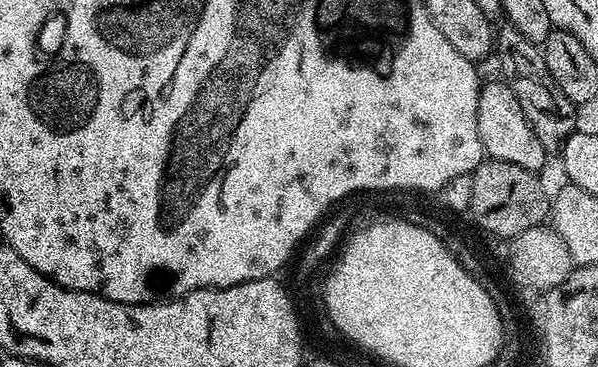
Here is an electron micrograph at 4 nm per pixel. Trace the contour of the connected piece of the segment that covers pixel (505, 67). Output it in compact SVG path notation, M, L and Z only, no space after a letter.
M504 23L502 27L503 29L498 29L493 45L494 55L499 55L499 68L503 71L501 79L504 84L510 86L513 94L517 94L517 102L521 102L521 110L533 126L533 134L537 134L541 146L545 146L549 154L558 153L563 143L577 130L577 105L569 98L565 98L561 86L553 82L553 74L549 74L549 66L545 66L540 45L529 42L529 38L521 34L521 30L517 30L509 23Z

